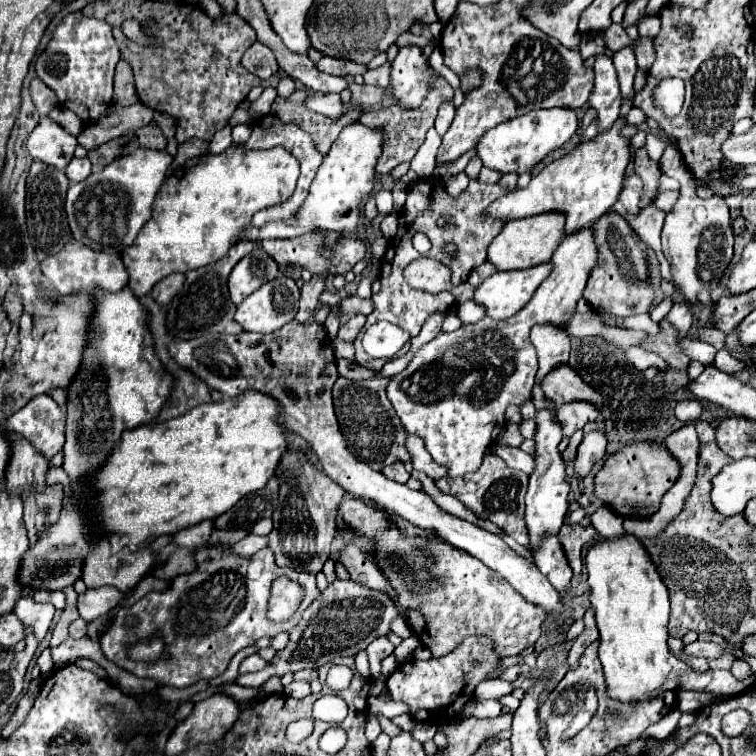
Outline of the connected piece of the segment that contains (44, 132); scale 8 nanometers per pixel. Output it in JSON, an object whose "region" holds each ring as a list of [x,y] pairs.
{"region":[[[48,117],[40,119],[40,123],[34,127],[26,141],[26,147],[34,159],[56,169],[64,169],[70,163],[76,145],[76,137],[68,135],[68,131],[64,131],[58,123]]]}

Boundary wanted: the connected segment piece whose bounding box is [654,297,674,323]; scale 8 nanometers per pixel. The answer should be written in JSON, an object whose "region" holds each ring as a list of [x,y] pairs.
{"region":[[[666,297],[662,302],[654,307],[654,321],[659,323],[670,311],[674,302],[671,297]]]}

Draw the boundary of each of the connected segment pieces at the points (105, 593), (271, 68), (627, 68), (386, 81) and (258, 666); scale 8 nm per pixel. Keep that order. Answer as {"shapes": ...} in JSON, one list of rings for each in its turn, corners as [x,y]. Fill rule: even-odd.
{"shapes":[[[[114,587],[86,589],[78,595],[78,613],[84,621],[92,621],[110,609],[114,609],[126,595],[120,595]]],[[[256,41],[256,43],[244,53],[242,65],[244,65],[250,73],[258,75],[260,79],[270,79],[270,77],[278,71],[276,57],[274,57],[272,51],[270,51],[264,43],[260,43],[260,41]]],[[[624,47],[620,51],[616,51],[616,71],[618,71],[618,79],[620,79],[620,89],[622,89],[622,97],[632,97],[634,89],[634,77],[638,71],[636,65],[636,55],[632,47]]],[[[384,63],[382,67],[376,67],[376,69],[368,69],[364,73],[364,83],[388,87],[390,85],[390,63]]],[[[250,655],[240,663],[240,673],[250,673],[250,671],[262,671],[268,665],[266,659],[262,659],[260,655]]]]}

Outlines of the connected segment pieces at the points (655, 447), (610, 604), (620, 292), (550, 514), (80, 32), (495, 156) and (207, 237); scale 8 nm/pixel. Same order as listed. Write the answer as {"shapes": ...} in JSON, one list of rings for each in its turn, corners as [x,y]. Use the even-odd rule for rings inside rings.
{"shapes":[[[[640,441],[624,445],[606,459],[604,467],[594,479],[594,493],[604,505],[614,509],[622,517],[648,519],[658,511],[662,497],[678,477],[680,463],[668,453],[664,445],[654,441]]],[[[624,533],[622,537],[592,543],[586,553],[586,569],[590,603],[596,611],[600,631],[600,661],[610,697],[620,701],[650,699],[656,697],[660,689],[668,691],[676,687],[732,695],[752,685],[754,677],[738,681],[730,671],[696,672],[670,653],[666,645],[670,613],[668,589],[636,535]]],[[[606,213],[602,215],[596,223],[594,223],[594,237],[596,237],[596,245],[598,245],[598,265],[592,271],[592,277],[588,279],[588,287],[584,291],[584,299],[592,305],[592,309],[596,313],[612,313],[612,315],[638,315],[638,313],[646,313],[648,307],[654,301],[654,291],[650,289],[650,285],[646,283],[646,245],[632,237],[630,225],[618,215],[618,213]]],[[[546,399],[546,407],[538,409],[534,415],[536,421],[536,433],[534,433],[534,441],[536,441],[536,451],[534,451],[534,471],[530,473],[530,481],[528,481],[528,493],[526,493],[526,513],[524,513],[524,521],[528,527],[528,551],[534,553],[534,549],[538,547],[540,541],[544,541],[550,535],[558,535],[564,517],[568,513],[568,493],[570,493],[570,485],[566,481],[566,471],[564,471],[564,463],[558,451],[558,445],[562,441],[562,427],[560,423],[554,419],[554,407],[556,403],[552,399]]],[[[70,13],[60,21],[52,41],[38,55],[36,73],[58,95],[64,107],[76,111],[84,123],[92,123],[106,113],[112,101],[112,77],[118,61],[120,51],[112,37],[112,27],[100,19]]],[[[568,107],[530,111],[522,117],[500,123],[492,131],[488,131],[488,135],[484,135],[484,139],[480,139],[480,143],[476,145],[476,151],[484,167],[490,167],[502,173],[518,173],[518,175],[532,173],[552,151],[556,151],[566,141],[570,141],[576,129],[578,129],[576,113]]],[[[234,143],[220,155],[204,153],[200,157],[188,159],[162,183],[152,207],[152,217],[140,229],[132,247],[126,247],[122,251],[122,261],[130,275],[128,285],[138,297],[142,297],[150,293],[152,287],[170,273],[186,273],[216,263],[230,251],[232,245],[238,243],[238,237],[244,233],[244,227],[248,227],[256,211],[274,207],[276,203],[284,203],[286,199],[292,197],[296,189],[296,179],[298,179],[298,159],[284,147],[252,151],[240,143]]]]}

